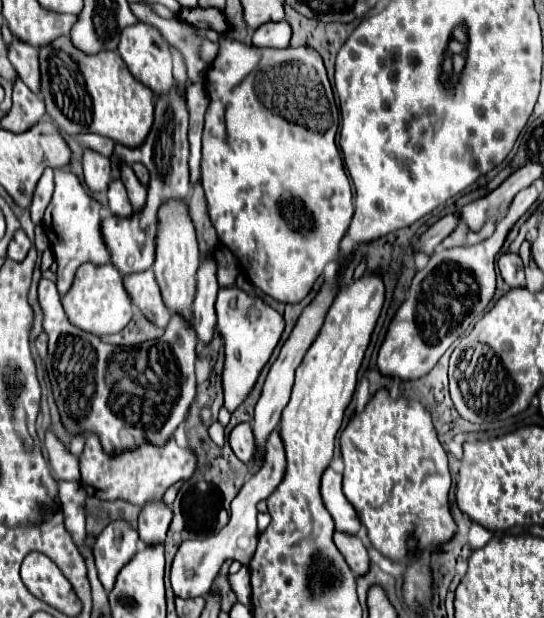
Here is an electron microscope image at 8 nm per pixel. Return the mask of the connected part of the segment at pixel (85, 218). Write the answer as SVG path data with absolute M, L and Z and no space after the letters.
M55 171L55 193L45 211L43 223L53 231L51 249L57 261L57 289L59 295L65 295L73 283L75 271L83 263L105 265L109 263L109 251L101 239L101 205L91 197L91 193L83 187L83 183L71 171Z

